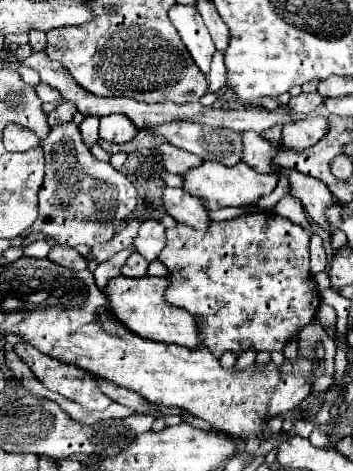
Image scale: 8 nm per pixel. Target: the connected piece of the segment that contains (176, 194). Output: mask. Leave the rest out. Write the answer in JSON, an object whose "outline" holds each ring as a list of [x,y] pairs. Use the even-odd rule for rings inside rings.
{"outline":[[[164,188],[164,206],[172,218],[192,228],[206,230],[212,222],[210,210],[204,206],[204,200],[188,194],[182,188]]]}

